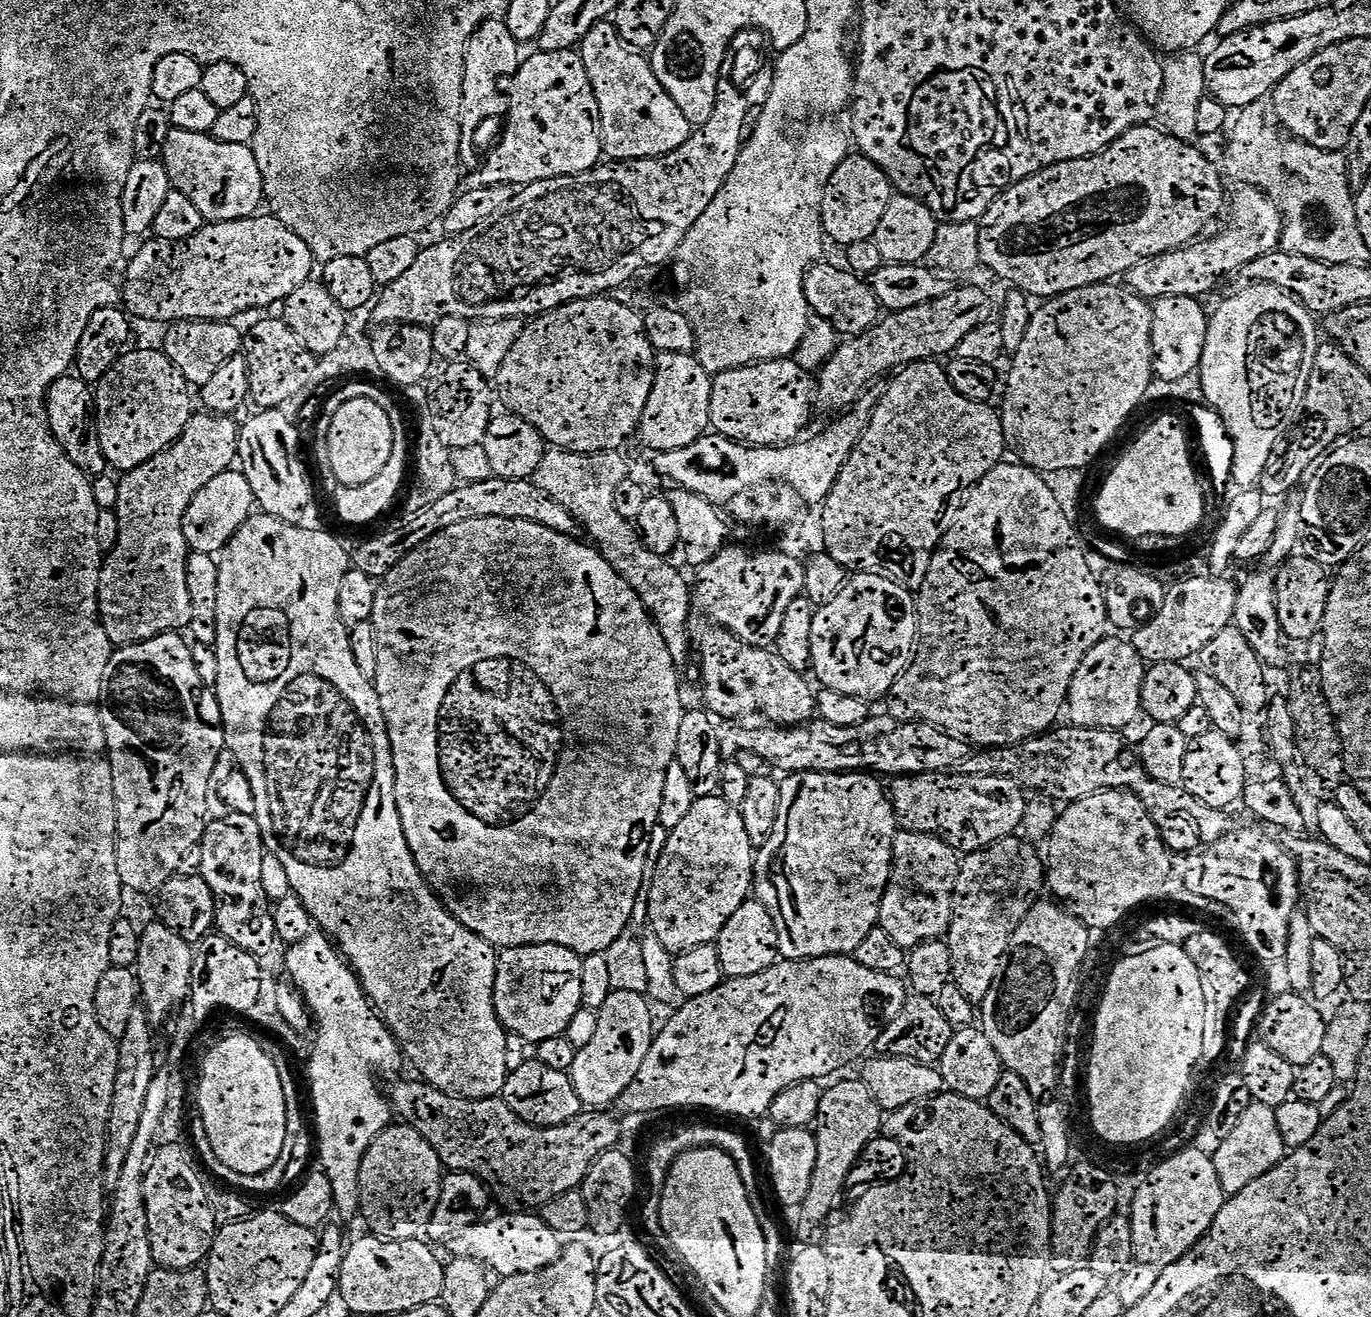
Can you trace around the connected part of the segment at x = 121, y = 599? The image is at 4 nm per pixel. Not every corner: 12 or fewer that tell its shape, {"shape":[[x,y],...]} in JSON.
{"shape":[[193,415],[123,473],[100,570],[114,646],[190,622],[182,522],[237,463],[232,416]]}

